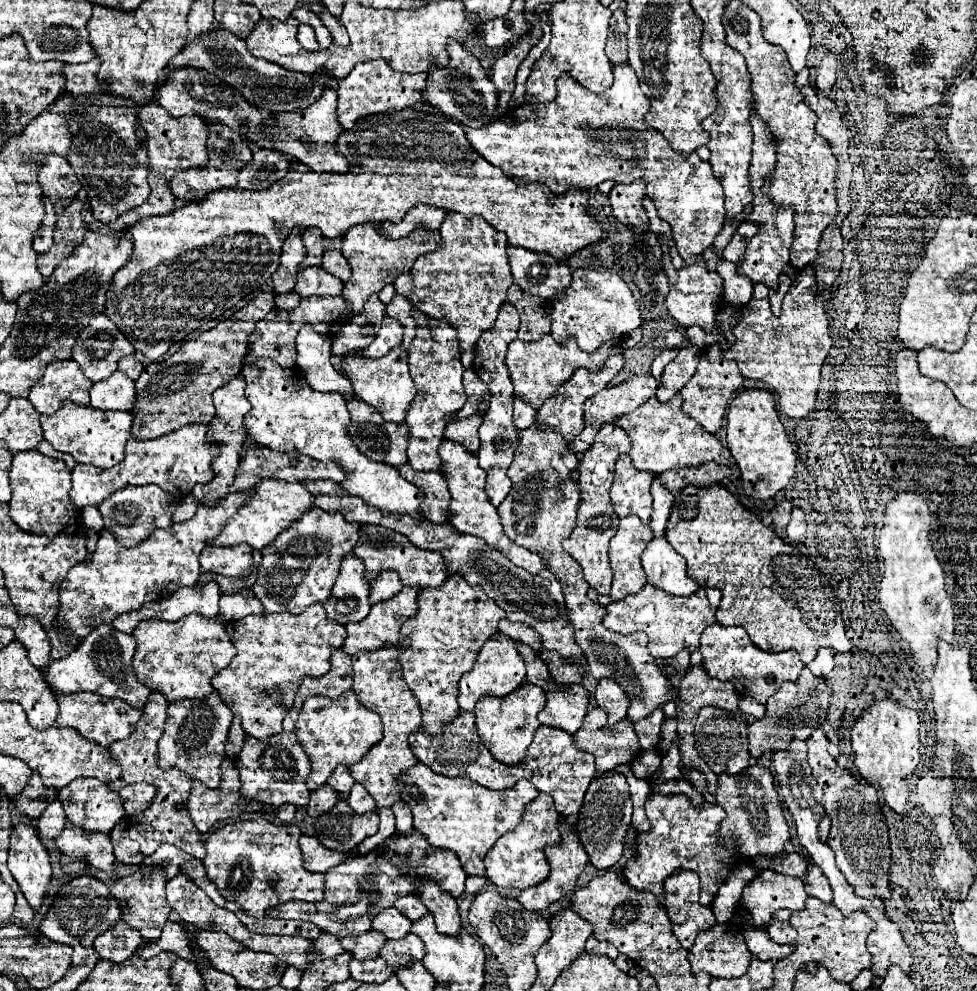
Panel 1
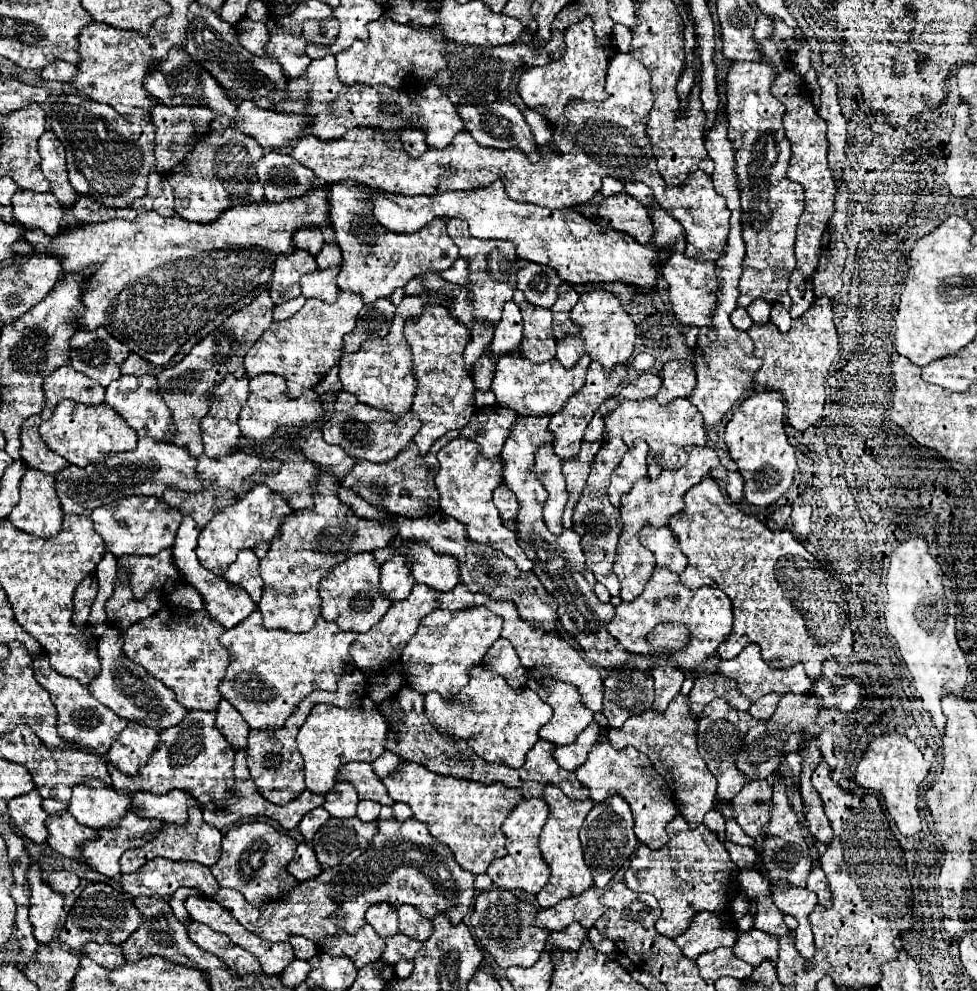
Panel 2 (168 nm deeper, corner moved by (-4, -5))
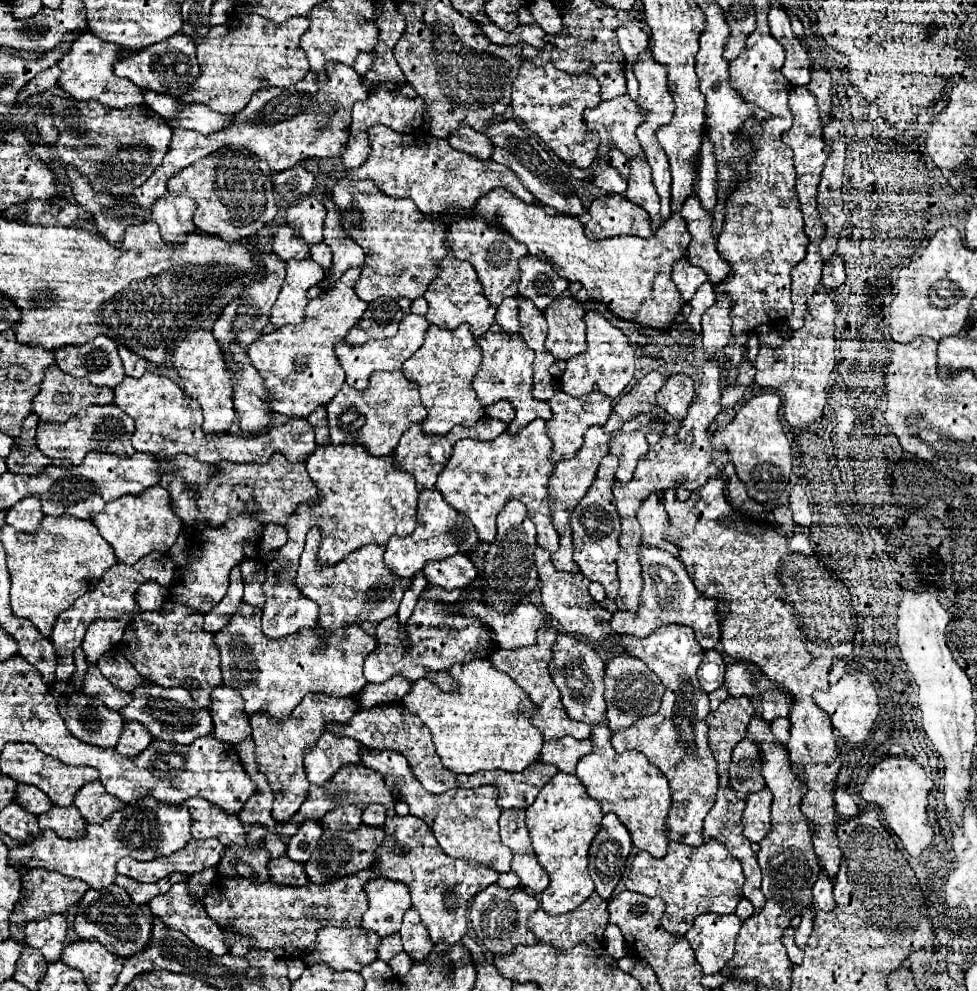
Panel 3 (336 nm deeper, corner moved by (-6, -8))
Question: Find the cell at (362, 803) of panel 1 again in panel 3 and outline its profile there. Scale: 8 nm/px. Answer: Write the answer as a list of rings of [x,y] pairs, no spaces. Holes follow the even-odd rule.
[[[369,804],[365,810],[363,810],[363,824],[369,824],[369,826],[383,826],[385,822],[385,808],[379,806],[379,804]]]

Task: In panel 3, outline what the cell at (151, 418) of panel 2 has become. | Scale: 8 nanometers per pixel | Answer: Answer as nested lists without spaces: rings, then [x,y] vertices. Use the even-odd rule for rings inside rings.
[[[145,372],[141,378],[131,378],[131,376],[125,376],[125,380],[115,388],[115,404],[127,412],[131,418],[135,418],[135,432],[133,432],[133,448],[139,450],[139,452],[145,452],[145,454],[153,454],[157,458],[169,458],[169,456],[175,456],[175,454],[189,454],[193,456],[195,460],[199,462],[207,462],[207,464],[215,464],[219,460],[229,460],[229,462],[267,462],[271,454],[275,452],[281,452],[289,462],[305,462],[307,456],[311,456],[311,452],[317,448],[315,444],[315,434],[313,434],[313,428],[307,420],[289,420],[281,426],[271,426],[269,430],[265,432],[259,432],[255,436],[247,434],[247,436],[237,436],[237,434],[231,434],[231,432],[225,432],[223,436],[211,436],[211,434],[205,434],[201,424],[203,424],[203,414],[201,414],[201,408],[199,408],[199,402],[189,398],[177,384],[173,384],[169,378],[165,376],[159,376],[159,374],[153,374],[153,372]]]

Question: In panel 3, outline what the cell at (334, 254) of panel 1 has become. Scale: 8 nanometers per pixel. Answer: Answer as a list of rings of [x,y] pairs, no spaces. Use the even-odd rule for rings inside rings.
[[[319,242],[319,244],[311,246],[311,258],[313,258],[321,268],[329,268],[329,266],[331,266],[333,252],[331,252],[331,248],[329,248],[325,242]]]

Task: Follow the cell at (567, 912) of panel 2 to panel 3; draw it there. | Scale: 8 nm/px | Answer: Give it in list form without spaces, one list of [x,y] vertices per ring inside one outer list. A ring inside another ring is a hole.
[[[593,892],[579,908],[567,912],[567,914],[559,914],[559,916],[549,916],[545,914],[541,908],[529,918],[529,930],[535,934],[537,942],[541,944],[551,944],[557,950],[565,950],[569,952],[573,946],[585,944],[589,948],[601,948],[603,946],[603,932],[609,920],[609,912],[607,912],[607,900],[603,900],[597,892]]]

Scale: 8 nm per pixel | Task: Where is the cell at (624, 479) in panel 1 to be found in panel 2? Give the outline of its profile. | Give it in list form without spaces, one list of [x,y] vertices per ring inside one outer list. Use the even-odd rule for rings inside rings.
[[[637,441],[633,449],[629,449],[619,467],[611,475],[611,485],[609,485],[609,501],[619,507],[621,505],[621,495],[629,493],[629,489],[635,485],[635,481],[647,477],[647,445],[645,441]]]

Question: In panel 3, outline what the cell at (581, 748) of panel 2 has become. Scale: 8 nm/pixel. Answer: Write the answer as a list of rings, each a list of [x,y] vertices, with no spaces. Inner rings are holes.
[[[565,736],[561,740],[545,742],[539,760],[557,766],[561,772],[575,774],[575,764],[579,762],[581,756],[589,752],[591,752],[591,740],[575,740]]]

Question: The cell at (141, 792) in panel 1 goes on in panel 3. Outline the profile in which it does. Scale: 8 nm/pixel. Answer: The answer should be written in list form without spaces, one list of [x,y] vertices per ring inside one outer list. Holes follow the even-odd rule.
[[[191,798],[185,802],[193,816],[191,834],[193,838],[217,838],[223,846],[243,846],[245,844],[245,826],[239,818],[225,814],[215,804],[203,798]]]

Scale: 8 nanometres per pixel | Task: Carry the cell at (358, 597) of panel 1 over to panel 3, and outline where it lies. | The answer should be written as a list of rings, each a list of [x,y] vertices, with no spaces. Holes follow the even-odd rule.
[[[311,528],[307,532],[307,542],[295,580],[301,594],[319,606],[319,628],[333,632],[337,628],[355,624],[361,626],[367,634],[375,634],[375,628],[381,620],[397,614],[405,590],[411,588],[411,580],[399,580],[399,576],[391,576],[391,572],[387,572],[387,566],[383,564],[385,544],[363,546],[331,566],[319,564],[317,534],[321,534],[319,528]]]

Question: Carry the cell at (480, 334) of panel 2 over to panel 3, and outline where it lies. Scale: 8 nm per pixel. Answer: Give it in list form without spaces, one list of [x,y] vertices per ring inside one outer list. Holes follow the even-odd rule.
[[[447,244],[447,250],[449,250],[447,256],[439,262],[439,272],[435,280],[427,286],[427,292],[423,294],[423,298],[429,304],[429,312],[425,314],[425,318],[429,324],[447,329],[456,329],[459,324],[467,324],[471,334],[481,338],[489,330],[497,308],[485,298],[483,286],[479,286],[477,272],[473,270],[473,266],[455,258],[449,244]]]

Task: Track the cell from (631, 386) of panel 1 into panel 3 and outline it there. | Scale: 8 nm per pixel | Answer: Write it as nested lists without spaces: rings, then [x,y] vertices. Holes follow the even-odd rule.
[[[649,372],[639,382],[635,382],[635,386],[627,394],[623,394],[619,398],[619,402],[613,406],[611,416],[609,416],[607,424],[603,426],[603,430],[607,434],[611,434],[615,430],[619,430],[627,420],[655,408],[655,394],[661,390],[661,382],[665,382],[665,378],[659,372]]]

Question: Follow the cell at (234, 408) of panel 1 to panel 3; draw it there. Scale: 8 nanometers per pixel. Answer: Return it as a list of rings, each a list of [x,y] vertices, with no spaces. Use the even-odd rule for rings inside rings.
[[[195,330],[187,334],[183,342],[177,344],[173,350],[173,368],[177,370],[179,378],[183,380],[183,390],[187,396],[197,398],[203,408],[203,430],[207,434],[223,434],[229,430],[229,426],[235,420],[235,408],[233,408],[233,384],[231,384],[231,372],[225,370],[225,362],[221,356],[221,348],[215,340],[215,336],[207,330]]]

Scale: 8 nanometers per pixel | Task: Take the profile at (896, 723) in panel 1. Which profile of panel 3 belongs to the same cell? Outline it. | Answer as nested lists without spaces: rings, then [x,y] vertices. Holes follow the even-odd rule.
[[[887,756],[869,772],[861,790],[861,798],[881,808],[885,822],[899,836],[903,848],[913,858],[917,858],[933,842],[933,836],[935,836],[933,826],[927,818],[927,806],[929,806],[927,796],[931,790],[933,790],[931,776],[913,758]]]

